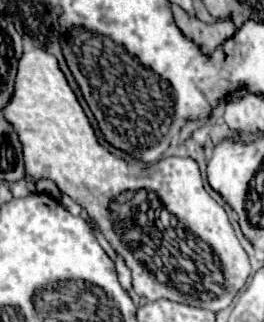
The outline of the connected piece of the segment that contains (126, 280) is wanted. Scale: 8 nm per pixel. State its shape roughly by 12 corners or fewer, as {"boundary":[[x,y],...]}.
{"boundary":[[122,257],[116,259],[118,281],[124,291],[132,289],[130,271]]}

